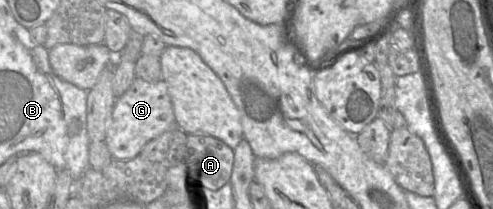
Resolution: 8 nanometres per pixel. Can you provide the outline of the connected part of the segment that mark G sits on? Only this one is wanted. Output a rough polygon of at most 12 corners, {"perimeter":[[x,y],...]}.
{"perimeter":[[136,77],[115,100],[104,142],[131,160],[176,127],[165,81]]}

